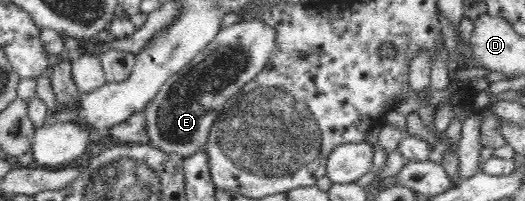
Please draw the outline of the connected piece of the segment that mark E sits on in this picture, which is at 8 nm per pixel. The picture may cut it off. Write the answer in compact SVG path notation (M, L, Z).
M263 18L252 19L252 21L242 19L229 27L222 27L218 31L218 36L192 62L176 75L168 78L156 97L141 111L145 115L149 144L166 153L181 155L183 158L204 150L212 124L216 121L224 104L264 69L275 45L275 29L264 23Z

